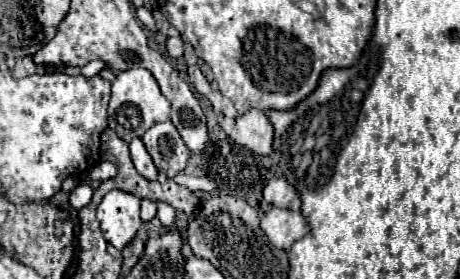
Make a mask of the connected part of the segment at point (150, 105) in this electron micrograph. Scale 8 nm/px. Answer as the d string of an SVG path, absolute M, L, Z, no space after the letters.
M131 68L125 72L119 72L111 86L111 102L109 102L109 128L113 128L125 142L131 142L131 138L143 136L147 128L151 128L155 122L169 120L171 104L161 94L159 84L155 82L153 74L145 68Z

